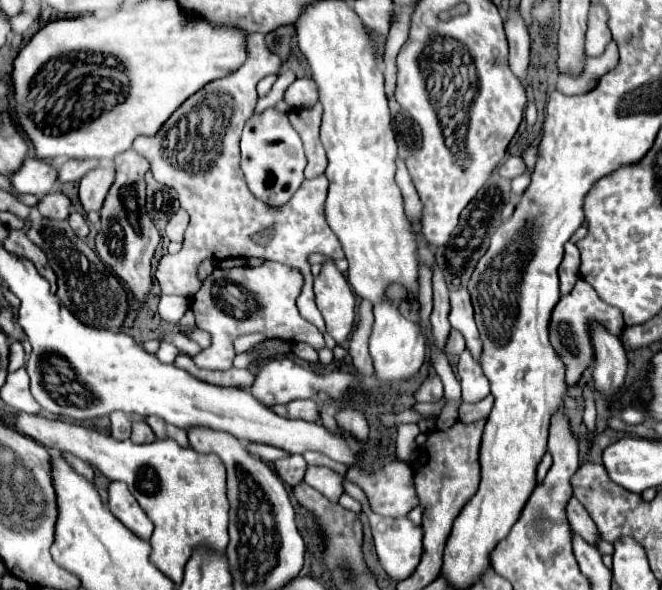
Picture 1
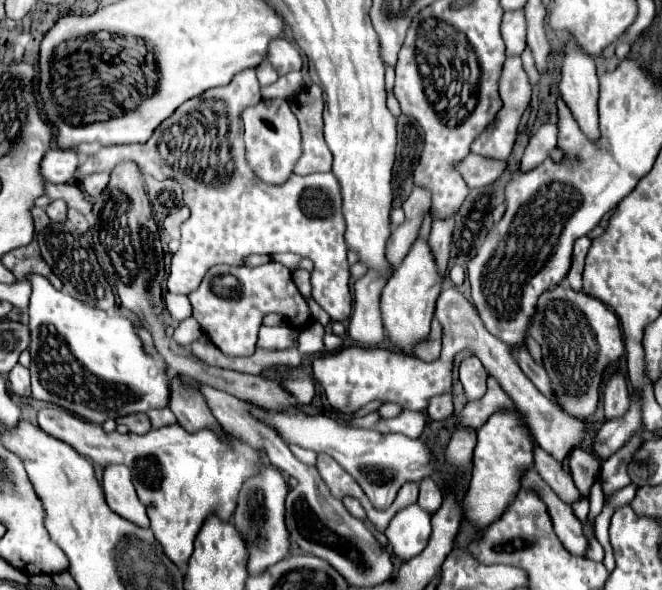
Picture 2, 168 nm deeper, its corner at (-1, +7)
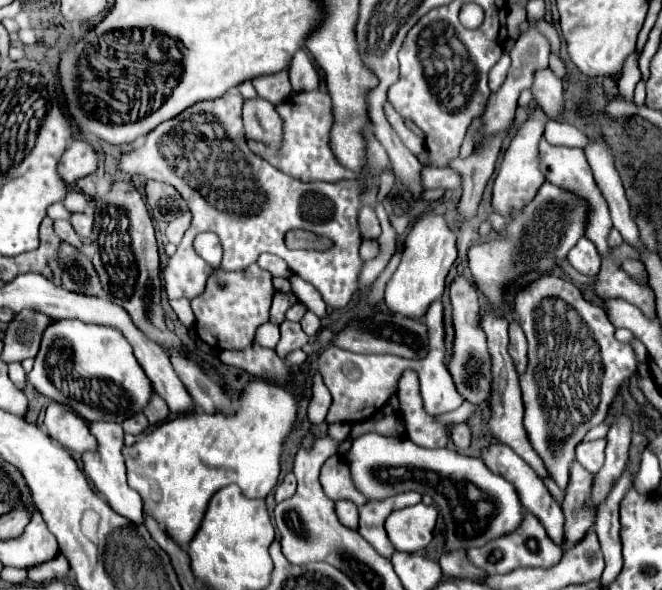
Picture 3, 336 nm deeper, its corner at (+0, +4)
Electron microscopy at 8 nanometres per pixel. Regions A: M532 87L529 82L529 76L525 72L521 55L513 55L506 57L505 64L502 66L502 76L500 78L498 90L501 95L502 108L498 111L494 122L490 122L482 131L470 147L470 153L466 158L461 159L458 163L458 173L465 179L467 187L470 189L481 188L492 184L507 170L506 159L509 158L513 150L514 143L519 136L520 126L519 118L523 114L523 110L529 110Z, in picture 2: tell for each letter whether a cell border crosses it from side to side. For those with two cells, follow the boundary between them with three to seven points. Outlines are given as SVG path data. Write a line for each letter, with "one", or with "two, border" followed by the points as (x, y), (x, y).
A: two, border (470, 153), (473, 152), (481, 156), (505, 160)

